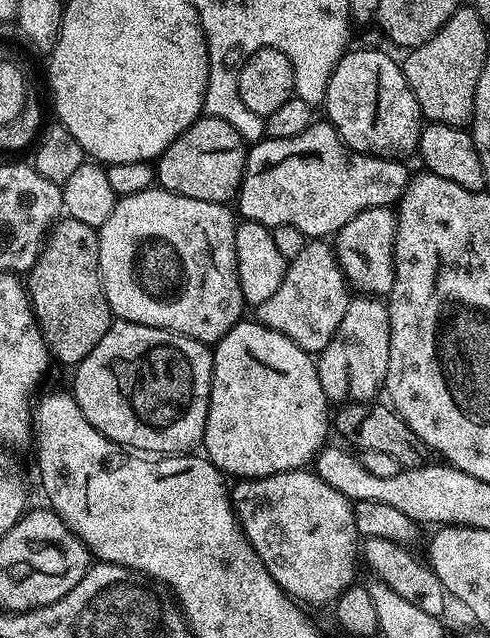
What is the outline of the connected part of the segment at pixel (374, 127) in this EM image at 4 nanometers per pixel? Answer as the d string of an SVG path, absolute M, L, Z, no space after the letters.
M348 50L341 61L333 69L333 77L329 77L327 86L326 118L335 128L344 143L363 155L375 155L379 159L406 160L406 155L414 156L419 149L419 138L425 126L421 109L417 105L417 97L403 75L403 68L395 63L383 51Z

